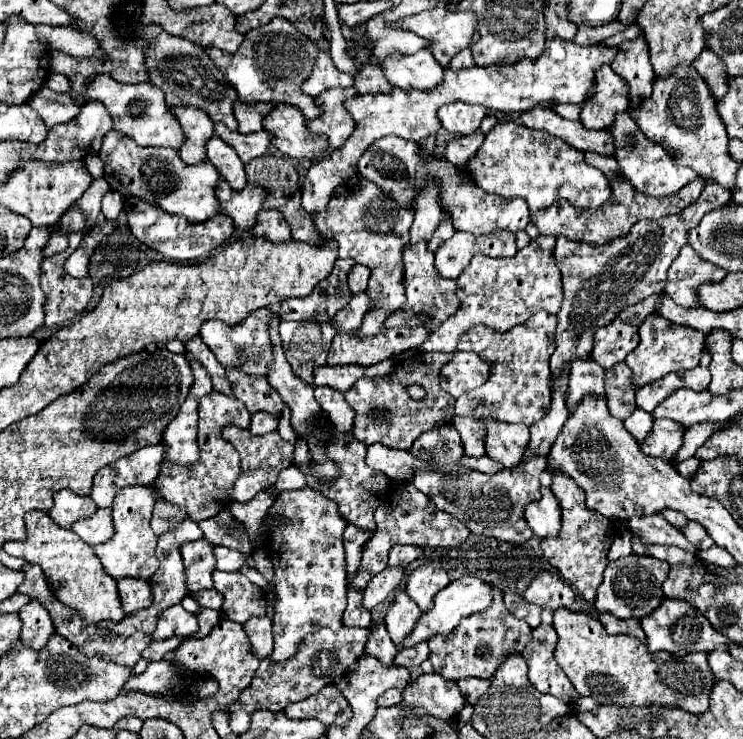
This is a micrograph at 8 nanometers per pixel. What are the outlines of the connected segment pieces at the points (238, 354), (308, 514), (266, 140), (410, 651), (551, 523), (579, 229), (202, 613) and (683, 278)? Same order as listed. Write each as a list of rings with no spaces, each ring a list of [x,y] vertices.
[[[265,307],[265,321],[259,315],[249,315],[249,319],[241,323],[241,327],[229,327],[221,321],[209,321],[205,323],[205,327],[201,327],[199,335],[225,369],[237,369],[251,377],[267,377],[273,367],[273,343],[269,337],[269,323],[273,317],[275,311],[271,307]]]
[[[303,487],[297,491],[279,493],[275,503],[269,507],[267,517],[279,517],[279,523],[271,527],[273,551],[283,551],[283,561],[275,567],[277,599],[275,599],[275,615],[273,615],[273,635],[275,635],[275,651],[269,657],[273,665],[285,663],[297,655],[299,645],[305,635],[317,633],[323,627],[339,631],[343,627],[341,617],[347,607],[347,573],[345,573],[345,547],[343,547],[343,531],[347,521],[339,515],[337,505],[311,487]]]
[[[217,123],[215,125],[215,135],[221,137],[227,145],[231,145],[237,151],[237,155],[243,163],[249,163],[251,159],[265,155],[269,145],[271,145],[269,131],[257,131],[257,133],[243,135],[243,133],[237,133],[237,131],[233,133],[225,125]]]
[[[425,641],[415,647],[403,647],[397,653],[397,665],[407,667],[407,669],[419,667],[423,661],[427,661],[427,655],[429,655],[429,647]]]
[[[541,487],[541,495],[543,497],[539,501],[525,505],[525,519],[537,537],[557,537],[561,529],[559,501],[553,497],[553,491],[549,487]]]
[[[613,179],[611,181],[613,195],[611,195],[609,203],[605,203],[605,207],[601,207],[601,211],[579,213],[579,211],[573,211],[573,207],[569,207],[569,203],[555,203],[553,207],[547,207],[545,211],[541,211],[541,215],[533,215],[531,221],[539,229],[541,235],[567,237],[571,241],[589,243],[589,245],[607,245],[617,237],[625,237],[631,231],[631,227],[641,219],[659,219],[659,217],[681,213],[687,205],[697,201],[703,187],[705,187],[705,179],[695,179],[675,195],[649,197],[645,193],[639,193],[627,179],[617,179],[617,181]]]
[[[201,608],[196,613],[198,619],[199,629],[195,635],[191,635],[189,638],[201,639],[206,637],[211,629],[219,622],[220,612],[213,609]]]
[[[685,245],[679,257],[669,267],[665,293],[683,307],[697,307],[697,287],[705,281],[721,281],[727,273],[721,267],[701,259],[693,247]]]

